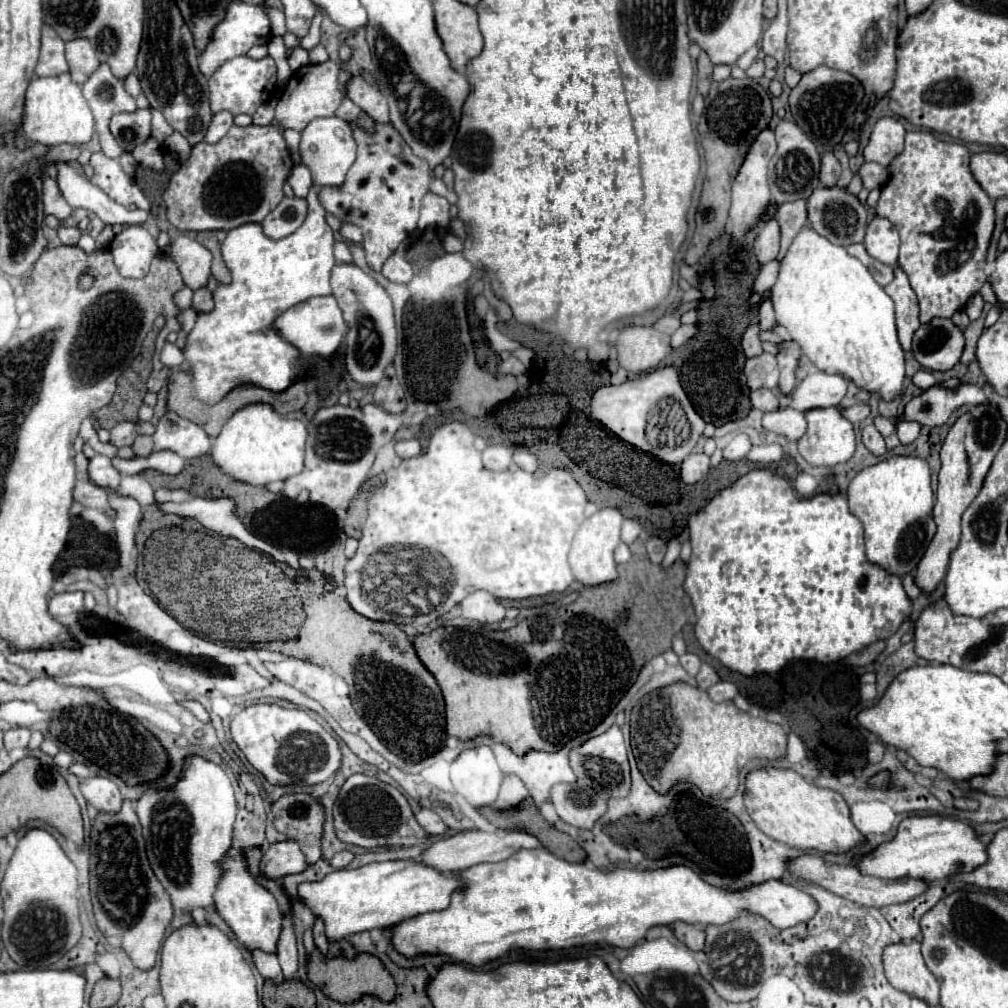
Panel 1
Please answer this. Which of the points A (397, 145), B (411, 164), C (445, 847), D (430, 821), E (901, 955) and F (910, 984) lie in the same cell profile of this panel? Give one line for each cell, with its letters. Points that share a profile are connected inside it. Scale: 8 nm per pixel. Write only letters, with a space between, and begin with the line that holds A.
A B
C
D
E F

